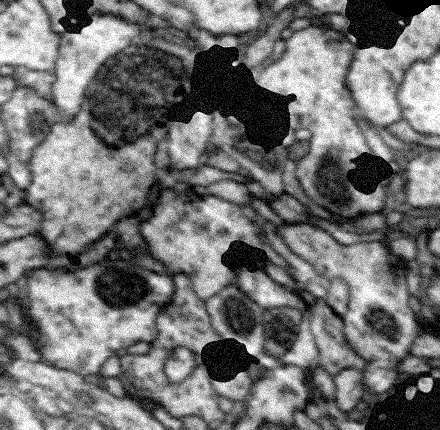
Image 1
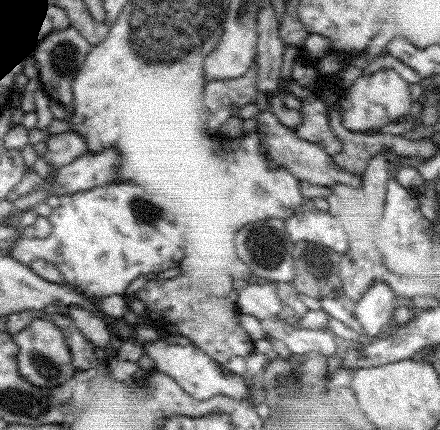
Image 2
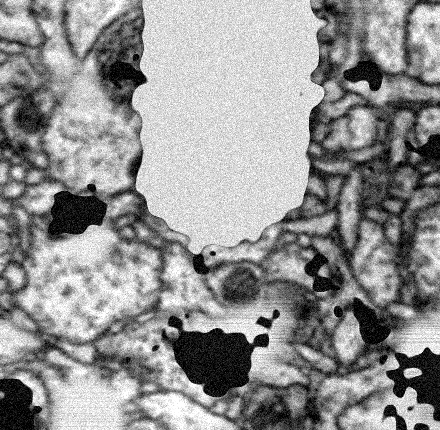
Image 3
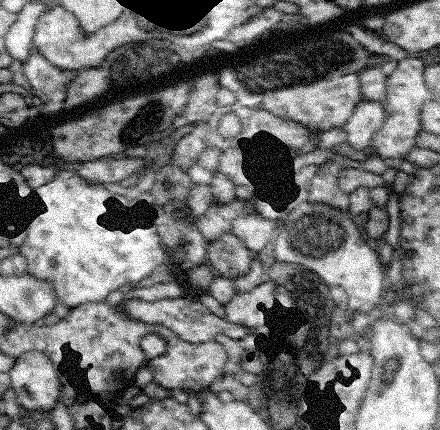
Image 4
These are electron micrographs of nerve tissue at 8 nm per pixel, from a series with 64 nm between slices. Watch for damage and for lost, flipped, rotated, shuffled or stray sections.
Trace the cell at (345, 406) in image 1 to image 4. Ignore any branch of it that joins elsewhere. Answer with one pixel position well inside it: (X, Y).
(328, 240)

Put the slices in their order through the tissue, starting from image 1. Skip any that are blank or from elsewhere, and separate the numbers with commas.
1, 2, 3, 4

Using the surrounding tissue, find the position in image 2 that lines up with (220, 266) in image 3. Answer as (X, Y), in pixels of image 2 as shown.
(245, 223)

